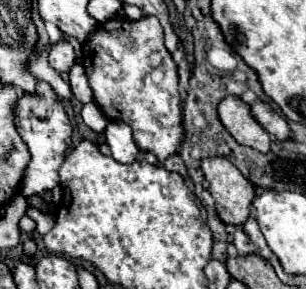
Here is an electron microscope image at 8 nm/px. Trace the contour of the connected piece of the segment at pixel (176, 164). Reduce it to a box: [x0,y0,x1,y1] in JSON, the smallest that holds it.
[163,155,189,179]

